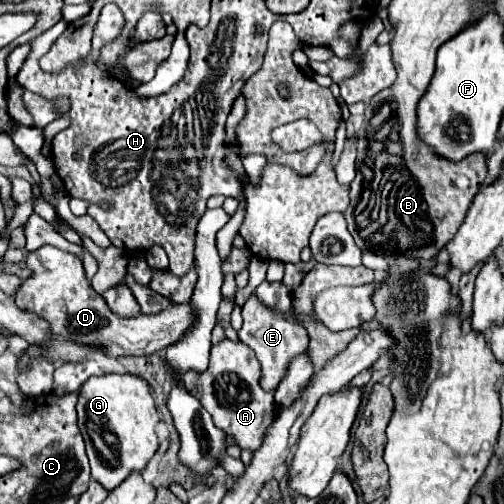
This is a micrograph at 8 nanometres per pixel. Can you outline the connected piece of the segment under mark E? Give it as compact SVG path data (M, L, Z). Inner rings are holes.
M252 297L244 303L242 317L244 317L244 325L238 331L238 337L240 337L242 343L246 343L250 349L254 349L256 357L262 363L260 387L264 391L276 391L280 381L286 377L292 359L308 349L308 341L310 341L308 331L304 327L300 327L300 325L294 325L294 323L286 321L282 315L272 313L270 309L262 307L258 303L258 299L252 299Z

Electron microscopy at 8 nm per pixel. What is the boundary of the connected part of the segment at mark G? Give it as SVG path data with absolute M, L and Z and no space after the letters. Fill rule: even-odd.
M106 373L106 375L94 375L90 377L78 391L78 427L82 431L82 437L86 441L86 453L92 467L92 477L102 483L108 491L122 483L122 479L128 477L130 471L142 471L148 463L148 459L158 449L158 437L156 437L156 425L160 423L152 389L146 383L144 377L132 375L132 373Z

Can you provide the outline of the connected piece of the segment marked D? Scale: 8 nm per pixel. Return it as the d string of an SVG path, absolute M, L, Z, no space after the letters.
M44 245L38 251L26 255L26 265L30 277L22 281L16 291L16 303L22 311L34 311L40 319L46 319L50 333L56 339L70 339L76 343L98 345L104 353L112 357L120 355L150 355L158 349L174 343L192 321L190 305L172 305L156 315L140 313L136 317L124 319L112 313L102 295L98 295L84 277L84 267L80 257L60 251L56 247Z

